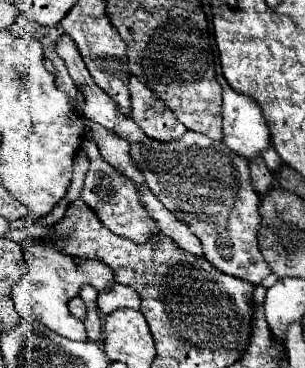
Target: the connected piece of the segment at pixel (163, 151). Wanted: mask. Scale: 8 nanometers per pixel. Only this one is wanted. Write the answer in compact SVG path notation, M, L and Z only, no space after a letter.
M67 33L59 37L55 51L65 61L71 79L85 97L83 115L129 141L131 157L145 175L149 191L201 239L207 261L221 273L239 277L253 285L259 285L267 275L271 275L271 267L265 263L257 245L257 229L261 223L259 195L251 187L249 163L241 155L233 153L225 143L213 141L203 133L187 131L173 143L159 143L145 137L139 125L133 123L131 117L123 117L109 95L91 81L93 77L89 75L75 41Z

